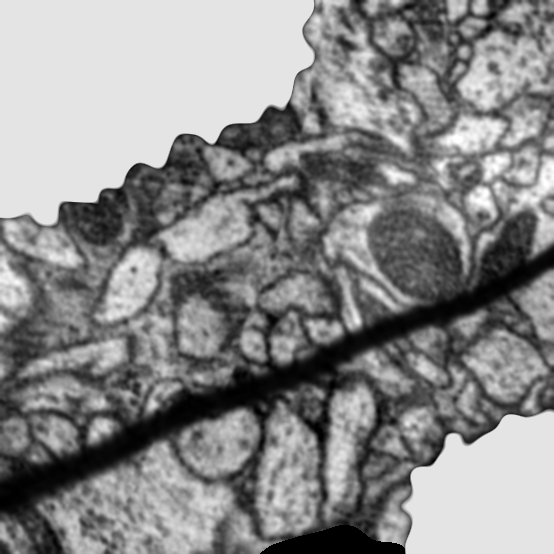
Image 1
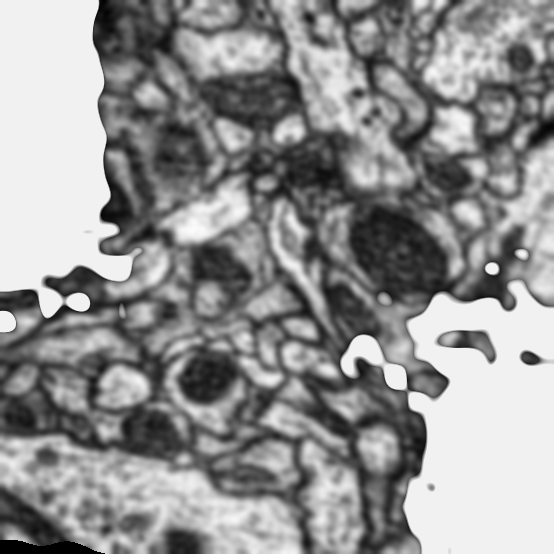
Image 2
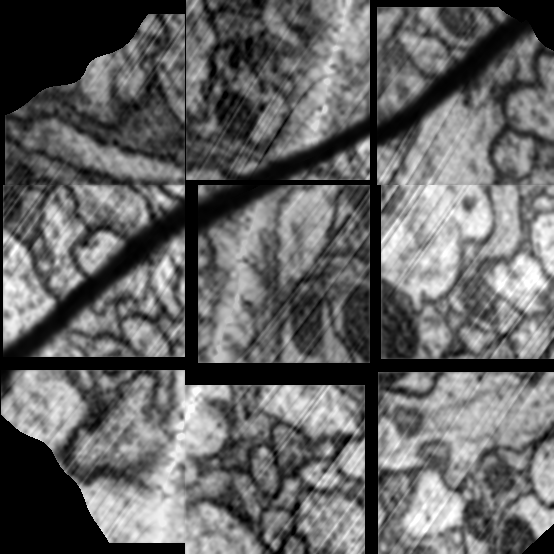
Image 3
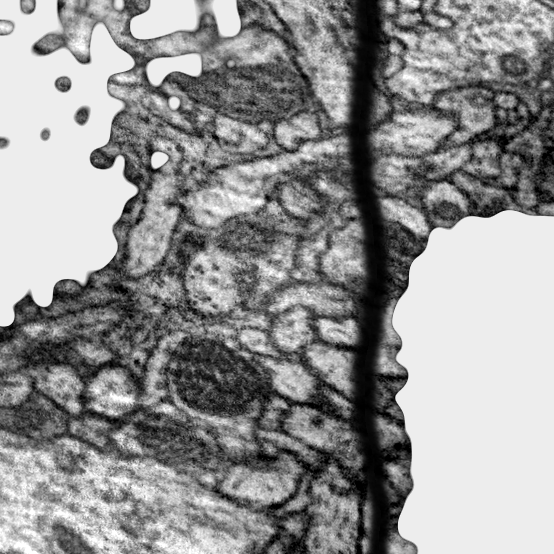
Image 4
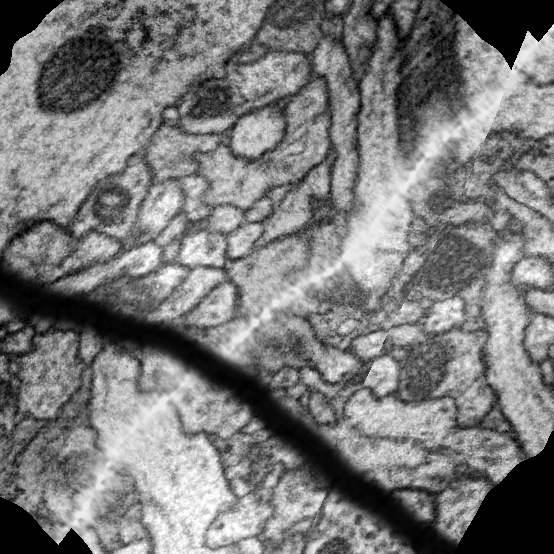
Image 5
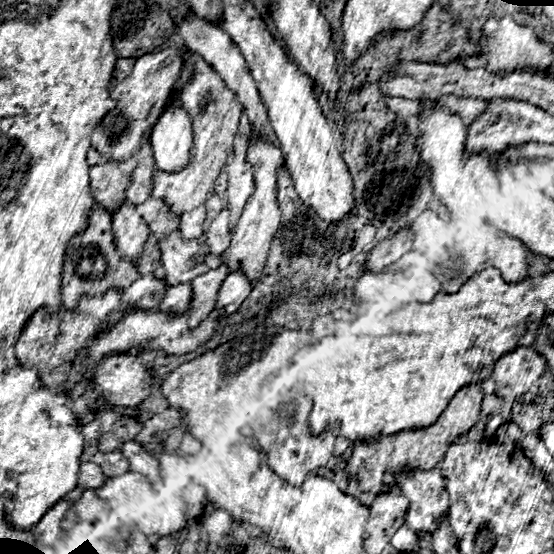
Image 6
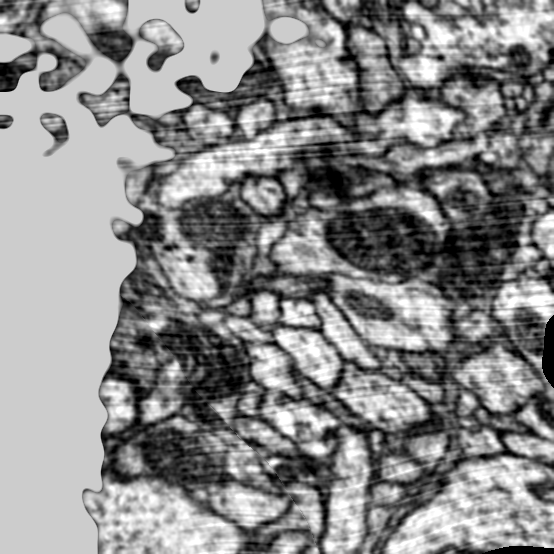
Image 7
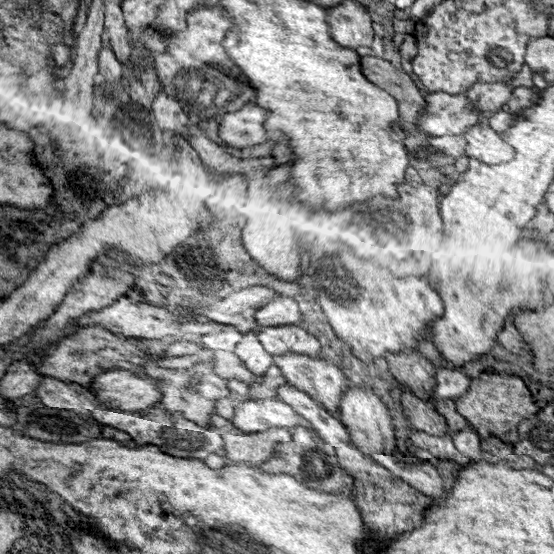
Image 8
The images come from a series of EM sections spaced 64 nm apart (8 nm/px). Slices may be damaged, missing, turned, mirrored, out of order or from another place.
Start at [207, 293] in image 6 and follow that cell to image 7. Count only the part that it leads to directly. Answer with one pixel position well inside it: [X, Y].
[310, 354]

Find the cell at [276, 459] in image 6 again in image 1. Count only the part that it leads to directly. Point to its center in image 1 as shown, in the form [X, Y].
[418, 245]

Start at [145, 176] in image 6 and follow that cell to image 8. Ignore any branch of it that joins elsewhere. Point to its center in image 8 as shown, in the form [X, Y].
[244, 446]

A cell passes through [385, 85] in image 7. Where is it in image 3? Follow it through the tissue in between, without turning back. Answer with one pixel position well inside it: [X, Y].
[505, 199]

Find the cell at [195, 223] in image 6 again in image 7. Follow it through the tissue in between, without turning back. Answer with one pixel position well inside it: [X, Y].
[268, 365]

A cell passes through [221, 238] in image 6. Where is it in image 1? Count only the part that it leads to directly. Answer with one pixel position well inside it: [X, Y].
[253, 345]

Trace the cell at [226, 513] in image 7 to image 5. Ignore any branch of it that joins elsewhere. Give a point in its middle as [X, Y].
[113, 203]

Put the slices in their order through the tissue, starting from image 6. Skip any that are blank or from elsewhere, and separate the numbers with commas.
6, 5, 8, 3, 2, 1, 4, 7

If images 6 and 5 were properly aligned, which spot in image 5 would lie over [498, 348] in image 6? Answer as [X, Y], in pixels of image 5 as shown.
[400, 481]

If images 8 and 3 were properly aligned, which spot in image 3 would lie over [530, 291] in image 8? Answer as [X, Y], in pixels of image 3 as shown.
[452, 472]

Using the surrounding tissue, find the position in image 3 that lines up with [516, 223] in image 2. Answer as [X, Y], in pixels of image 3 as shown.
[500, 388]

